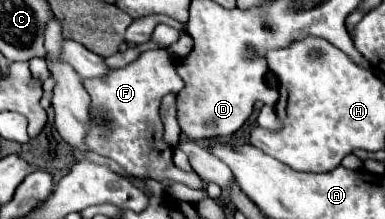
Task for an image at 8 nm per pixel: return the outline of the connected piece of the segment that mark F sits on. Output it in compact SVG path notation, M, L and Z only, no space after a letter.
M147 50L129 66L119 68L119 70L111 70L111 74L107 78L91 78L91 80L83 80L83 82L85 82L85 90L91 96L91 130L85 138L87 150L115 160L129 176L153 178L153 180L159 180L159 182L173 180L173 182L183 182L191 188L203 190L205 184L197 182L195 174L187 174L173 164L173 160L171 160L173 158L173 146L169 146L163 138L163 122L159 118L161 98L167 92L177 92L185 86L181 76L177 74L175 62L173 62L173 58L169 56L167 50Z

